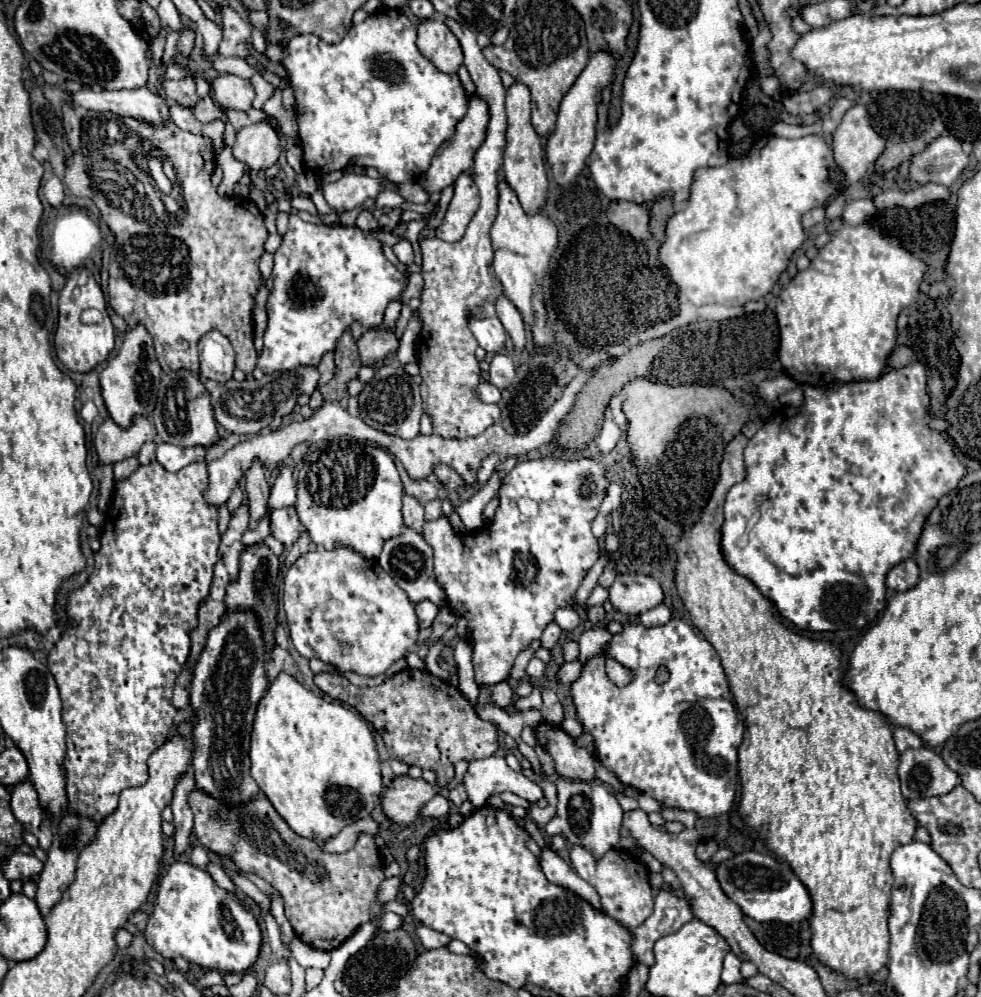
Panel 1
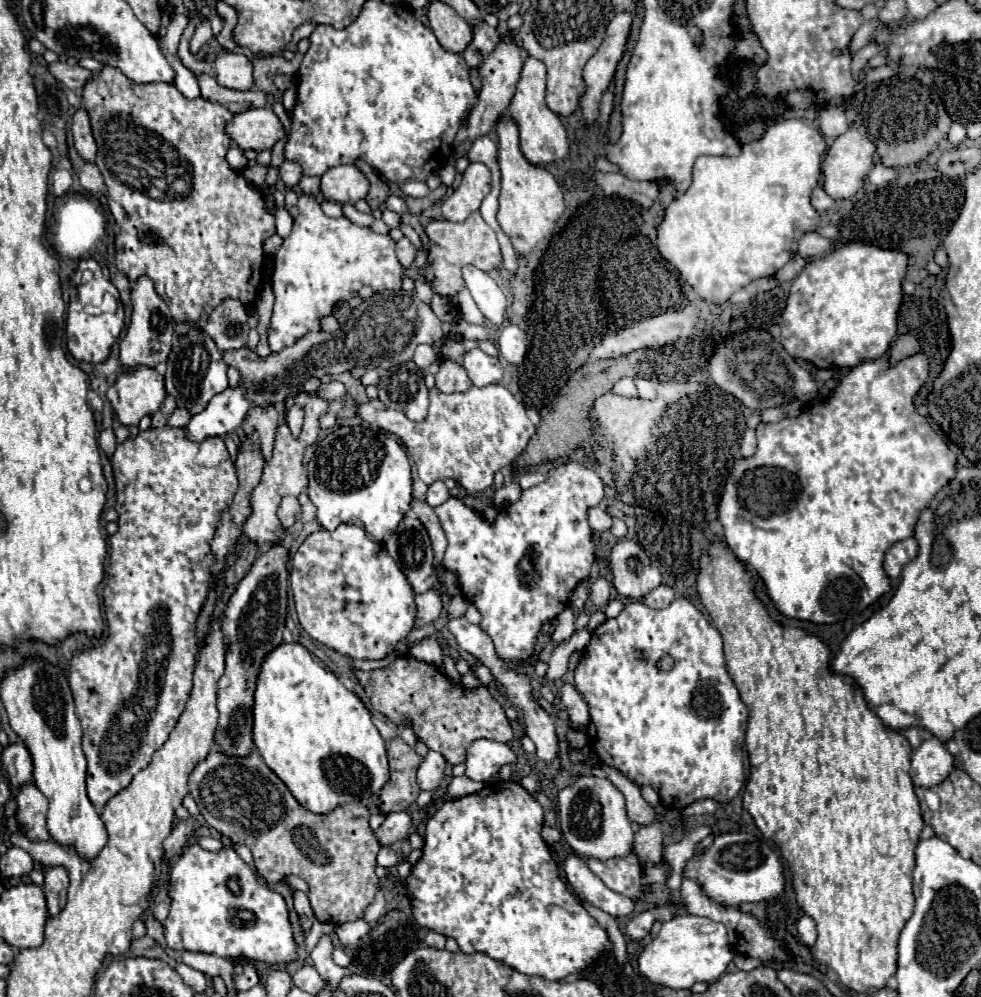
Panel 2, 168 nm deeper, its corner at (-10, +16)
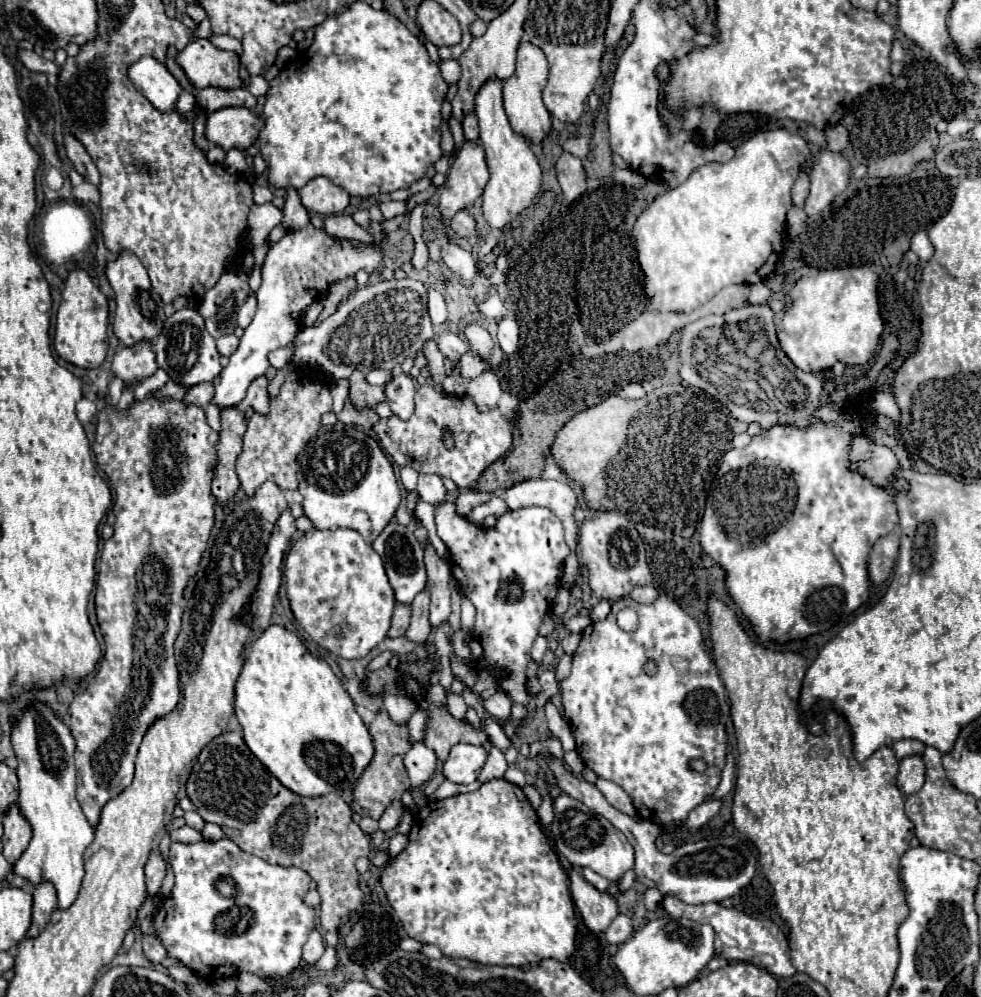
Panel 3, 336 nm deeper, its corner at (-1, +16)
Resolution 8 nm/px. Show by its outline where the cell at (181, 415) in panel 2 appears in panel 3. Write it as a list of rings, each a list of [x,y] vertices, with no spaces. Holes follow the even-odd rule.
[[[197,384],[187,392],[187,396],[183,400],[185,400],[185,404],[197,404],[197,406],[205,408],[209,404],[211,396],[213,396],[213,384]]]

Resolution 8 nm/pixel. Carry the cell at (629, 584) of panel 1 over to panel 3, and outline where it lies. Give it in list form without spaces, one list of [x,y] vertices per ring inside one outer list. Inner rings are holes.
[[[601,512],[581,524],[579,530],[579,554],[589,570],[589,586],[597,598],[621,600],[629,596],[635,586],[651,584],[651,570],[645,560],[643,542],[635,526],[621,514]]]

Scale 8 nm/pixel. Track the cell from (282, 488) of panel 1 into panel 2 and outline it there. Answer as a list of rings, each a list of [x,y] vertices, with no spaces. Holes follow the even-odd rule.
[[[294,406],[294,408],[288,410],[288,426],[290,426],[290,430],[294,432],[294,436],[298,436],[300,428],[302,428],[302,420],[304,420],[304,412],[302,412],[302,408]]]

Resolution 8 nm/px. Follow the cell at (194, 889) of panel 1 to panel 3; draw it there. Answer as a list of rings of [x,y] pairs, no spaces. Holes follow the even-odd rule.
[[[229,838],[217,842],[183,844],[173,842],[169,848],[169,864],[175,874],[171,896],[163,902],[155,916],[155,934],[161,938],[167,954],[181,960],[187,968],[209,978],[225,978],[237,972],[253,972],[257,976],[285,976],[301,964],[303,944],[315,928],[315,910],[303,904],[309,888],[309,874],[299,868],[273,866],[253,854],[243,852]]]

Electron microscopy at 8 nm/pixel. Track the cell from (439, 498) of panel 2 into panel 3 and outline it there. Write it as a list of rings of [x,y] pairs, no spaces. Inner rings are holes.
[[[419,474],[417,482],[417,494],[421,496],[423,502],[429,504],[441,504],[445,500],[445,486],[437,474]]]

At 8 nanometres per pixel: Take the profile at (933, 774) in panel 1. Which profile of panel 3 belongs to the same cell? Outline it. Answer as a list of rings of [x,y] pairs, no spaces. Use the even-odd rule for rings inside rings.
[[[913,754],[901,760],[899,764],[899,776],[897,786],[903,794],[915,794],[921,790],[921,784],[925,784],[925,762],[921,754]]]

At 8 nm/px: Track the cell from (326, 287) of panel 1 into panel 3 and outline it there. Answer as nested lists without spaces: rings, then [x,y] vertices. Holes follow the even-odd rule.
[[[311,222],[299,230],[289,230],[279,242],[273,242],[269,244],[269,250],[267,250],[267,256],[265,256],[265,262],[261,266],[261,276],[263,276],[263,284],[261,288],[257,290],[257,312],[255,312],[255,318],[253,322],[245,328],[245,334],[241,336],[241,344],[237,348],[237,352],[229,358],[229,364],[221,370],[221,376],[219,376],[219,384],[215,384],[215,392],[213,392],[213,398],[211,398],[211,404],[219,406],[219,408],[235,408],[239,406],[239,402],[245,398],[245,392],[249,388],[249,384],[257,378],[257,376],[263,376],[269,368],[269,362],[267,362],[267,354],[271,350],[277,350],[281,346],[289,346],[297,334],[297,326],[299,326],[299,316],[301,312],[313,304],[315,300],[319,300],[327,288],[331,284],[337,284],[337,282],[343,282],[351,276],[355,276],[355,272],[359,270],[365,270],[367,274],[375,274],[377,268],[381,268],[383,264],[383,254],[379,250],[379,246],[375,244],[365,244],[365,242],[359,242],[359,240],[341,240],[341,238],[333,238],[327,234],[327,230],[317,230]]]

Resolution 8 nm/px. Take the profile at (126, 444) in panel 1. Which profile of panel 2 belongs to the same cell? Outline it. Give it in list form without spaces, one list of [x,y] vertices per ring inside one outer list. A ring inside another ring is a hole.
[[[136,366],[118,376],[108,390],[108,400],[120,424],[138,426],[138,422],[160,410],[166,398],[164,376],[156,368]]]

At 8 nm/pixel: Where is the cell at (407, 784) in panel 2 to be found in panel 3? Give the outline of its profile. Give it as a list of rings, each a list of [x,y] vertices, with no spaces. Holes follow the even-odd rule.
[[[381,710],[375,720],[369,726],[369,732],[373,736],[373,744],[375,744],[375,756],[371,760],[371,764],[365,768],[363,776],[357,780],[355,792],[353,792],[353,804],[351,808],[361,816],[369,816],[373,820],[379,820],[381,814],[385,812],[385,808],[401,798],[401,794],[409,788],[409,778],[403,766],[403,756],[407,754],[407,750],[411,748],[411,744],[407,742],[407,726],[397,726],[385,710]]]

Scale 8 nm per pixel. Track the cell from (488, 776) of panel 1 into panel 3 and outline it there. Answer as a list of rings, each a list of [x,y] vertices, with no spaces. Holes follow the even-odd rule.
[[[457,744],[451,748],[447,762],[443,764],[443,774],[447,780],[457,784],[471,784],[479,778],[479,772],[487,760],[487,750],[483,746]]]

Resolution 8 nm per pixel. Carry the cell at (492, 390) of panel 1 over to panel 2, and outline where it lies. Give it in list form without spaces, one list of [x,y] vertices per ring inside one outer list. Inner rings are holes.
[[[472,348],[472,350],[464,352],[462,364],[474,386],[496,384],[504,376],[504,368],[502,368],[500,360],[484,354],[480,348]]]

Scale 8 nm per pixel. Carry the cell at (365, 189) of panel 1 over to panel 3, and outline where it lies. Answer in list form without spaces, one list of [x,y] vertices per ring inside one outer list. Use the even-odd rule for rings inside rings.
[[[313,178],[299,190],[303,206],[317,214],[341,214],[349,206],[349,194],[345,188],[337,188],[331,180]]]

